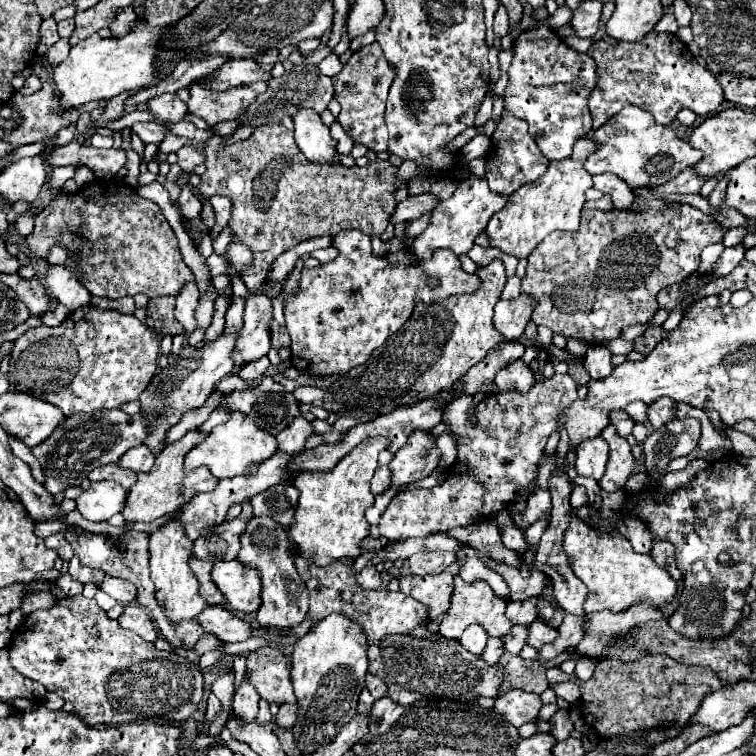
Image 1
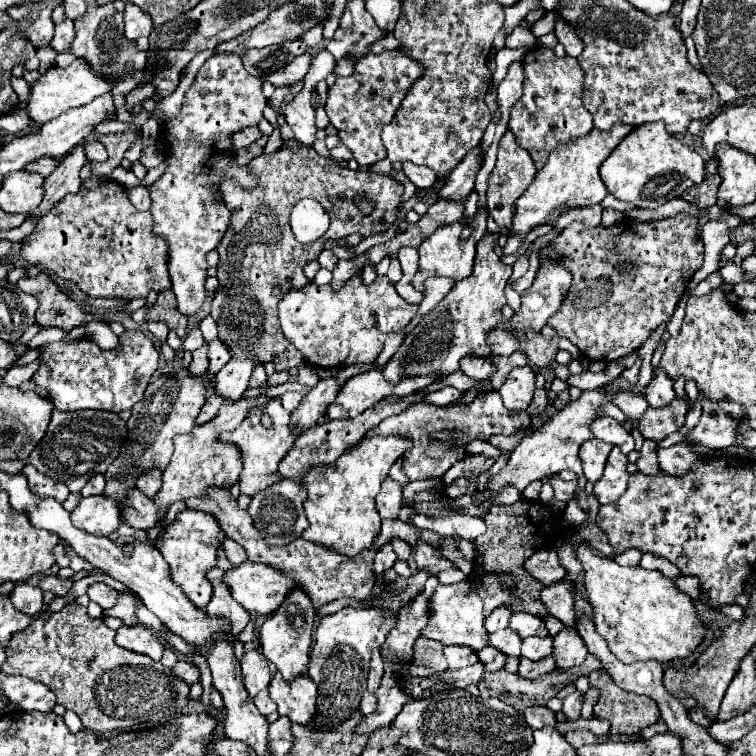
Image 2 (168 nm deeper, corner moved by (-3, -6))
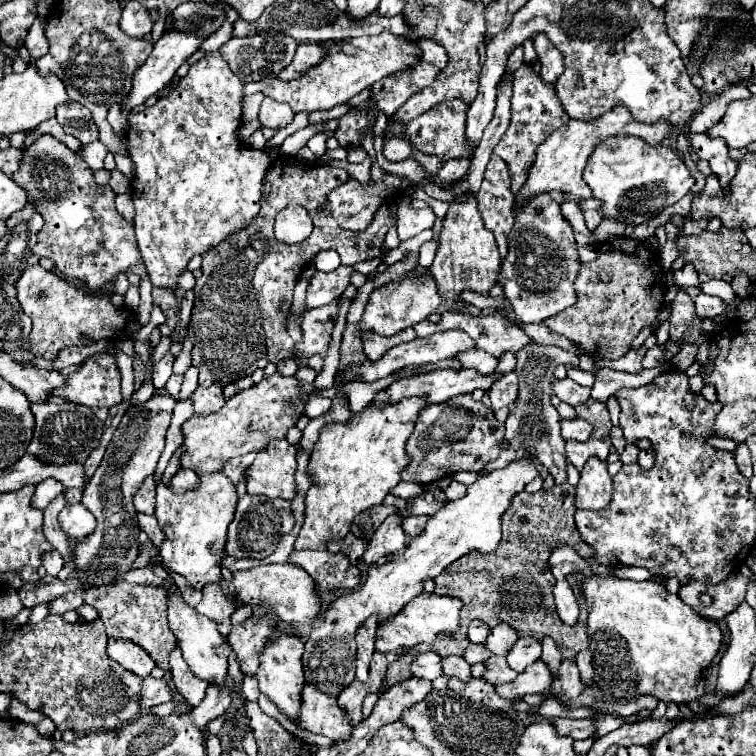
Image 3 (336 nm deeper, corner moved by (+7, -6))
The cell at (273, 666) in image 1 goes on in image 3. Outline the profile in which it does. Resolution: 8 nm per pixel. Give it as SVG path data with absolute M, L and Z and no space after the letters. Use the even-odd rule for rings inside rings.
M307 684L303 688L299 726L313 734L327 736L333 742L347 740L355 728L349 722L347 712L337 704L337 700L323 694L319 688L313 688L313 684Z

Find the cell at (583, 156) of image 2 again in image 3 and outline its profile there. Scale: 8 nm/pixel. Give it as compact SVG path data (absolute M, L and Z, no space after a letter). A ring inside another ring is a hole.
M613 106L609 112L595 118L593 122L569 120L537 148L535 164L531 166L527 184L519 192L519 200L527 200L535 194L549 192L549 190L561 190L561 192L571 192L575 196L589 198L591 192L589 192L589 186L583 182L583 168L587 164L589 154L593 152L593 148L599 142L603 142L609 136L637 136L637 138L645 140L647 144L661 144L669 132L671 132L671 128L669 128L669 124L665 124L665 120L661 120L657 124L645 124L645 122L633 120L631 112L625 106Z

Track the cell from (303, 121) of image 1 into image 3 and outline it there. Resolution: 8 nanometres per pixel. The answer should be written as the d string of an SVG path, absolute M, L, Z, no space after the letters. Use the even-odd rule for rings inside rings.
M265 98L261 102L261 110L259 110L261 128L283 128L291 120L293 120L293 110L287 104L277 104L271 98Z

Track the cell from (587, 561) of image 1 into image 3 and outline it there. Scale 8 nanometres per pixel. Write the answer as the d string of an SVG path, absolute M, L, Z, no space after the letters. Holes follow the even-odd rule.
M615 576L609 578L585 578L581 584L587 610L589 610L589 650L593 652L593 684L599 692L615 702L635 700L639 696L655 696L657 700L669 704L689 704L705 694L707 682L705 672L709 670L713 658L717 656L723 634L715 620L701 618L695 614L691 606L687 606L677 594L665 592L665 588L657 582L635 582L635 580L619 580Z

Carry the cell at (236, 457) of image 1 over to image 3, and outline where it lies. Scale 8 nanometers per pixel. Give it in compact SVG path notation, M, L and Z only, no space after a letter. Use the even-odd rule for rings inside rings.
M271 440L267 448L257 452L253 466L247 470L247 494L291 502L297 496L295 454L295 446L287 440Z

